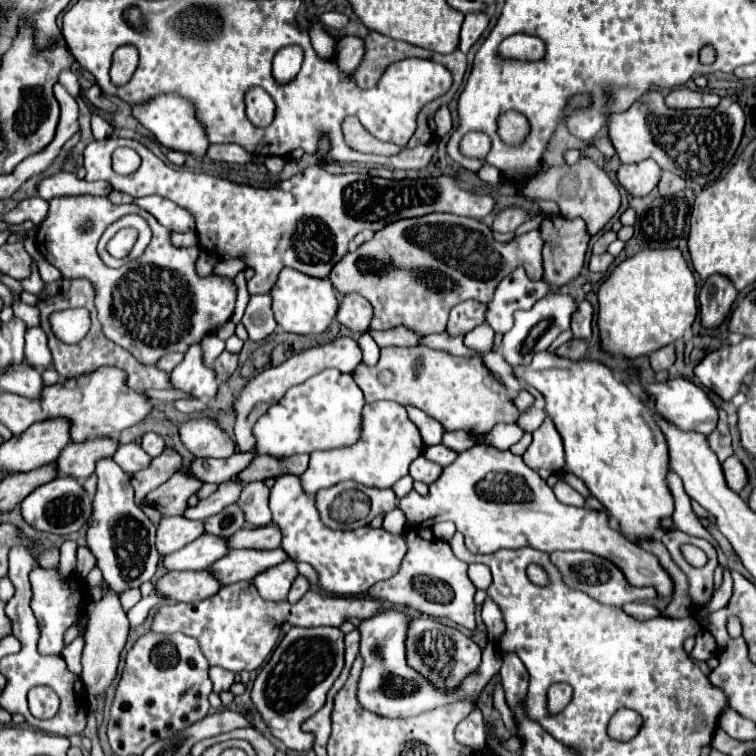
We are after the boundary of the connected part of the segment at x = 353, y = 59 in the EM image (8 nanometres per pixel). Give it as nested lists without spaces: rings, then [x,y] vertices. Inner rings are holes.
[[[343,37],[335,47],[335,63],[339,71],[353,71],[363,57],[363,39],[359,37]]]

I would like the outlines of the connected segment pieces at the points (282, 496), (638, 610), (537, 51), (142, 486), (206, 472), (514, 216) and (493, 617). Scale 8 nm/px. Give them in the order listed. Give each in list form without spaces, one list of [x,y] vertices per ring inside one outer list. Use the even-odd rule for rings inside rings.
[[[281,475],[275,477],[275,485],[271,487],[271,497],[269,497],[269,509],[273,513],[273,525],[277,525],[281,529],[281,549],[289,555],[289,559],[293,561],[307,561],[309,565],[313,565],[313,569],[319,575],[319,589],[323,593],[331,593],[335,597],[359,597],[363,593],[367,593],[375,583],[385,581],[389,577],[393,577],[397,573],[397,567],[401,565],[407,549],[405,549],[405,539],[403,535],[393,535],[387,533],[383,527],[381,529],[371,529],[367,527],[359,527],[355,531],[333,531],[329,527],[325,527],[319,519],[319,511],[315,507],[315,495],[309,495],[303,491],[301,479],[295,475]]]
[[[627,603],[623,607],[623,611],[639,621],[645,621],[645,619],[653,619],[653,617],[659,617],[659,611],[647,603]]]
[[[511,35],[501,43],[501,55],[521,59],[521,61],[537,61],[545,55],[545,45],[541,39],[531,35]]]
[[[165,449],[159,457],[151,459],[145,471],[137,471],[131,477],[131,485],[135,489],[135,501],[143,501],[143,497],[165,483],[173,473],[181,469],[181,455],[173,449]]]
[[[235,453],[229,459],[193,459],[189,467],[189,475],[199,479],[201,483],[225,483],[231,481],[239,471],[243,471],[249,461],[253,459],[253,453]]]
[[[509,207],[505,211],[501,211],[495,221],[493,221],[493,231],[499,231],[499,233],[507,233],[507,231],[515,231],[523,221],[531,219],[531,215],[519,207]]]
[[[485,599],[481,617],[483,617],[483,623],[486,625],[490,640],[498,640],[503,634],[503,631],[505,631],[505,623],[503,623],[503,617],[501,617],[499,607],[491,599]]]

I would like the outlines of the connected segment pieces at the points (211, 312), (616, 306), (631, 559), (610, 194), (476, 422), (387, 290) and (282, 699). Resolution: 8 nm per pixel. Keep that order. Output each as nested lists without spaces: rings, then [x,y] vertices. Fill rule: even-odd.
[[[97,195],[55,197],[49,201],[49,213],[41,225],[45,237],[37,237],[39,251],[63,273],[65,279],[91,281],[103,333],[109,335],[113,343],[125,347],[139,363],[155,365],[171,351],[185,353],[193,343],[201,343],[205,335],[233,315],[237,297],[235,283],[215,275],[205,279],[197,277],[195,261],[199,249],[171,245],[169,229],[137,205],[113,205],[109,197]],[[127,213],[141,215],[149,223],[153,239],[139,259],[129,261],[129,265],[119,269],[111,269],[99,259],[97,243],[101,233]],[[87,221],[91,221],[93,227],[83,231],[81,225]]]
[[[645,249],[613,269],[599,293],[601,349],[611,355],[637,359],[675,343],[697,317],[697,287],[679,249]]]
[[[487,443],[473,445],[469,451],[459,453],[459,457],[443,469],[441,477],[429,485],[427,495],[419,495],[413,489],[399,501],[397,507],[405,513],[411,527],[433,527],[441,521],[453,521],[457,531],[463,533],[467,549],[473,553],[485,555],[499,549],[519,547],[535,547],[547,553],[589,551],[609,559],[615,567],[621,567],[627,583],[635,587],[651,585],[657,589],[659,597],[673,595],[673,579],[661,567],[659,559],[637,543],[631,543],[619,531],[611,529],[605,511],[559,503],[545,479],[529,469],[521,457]]]
[[[581,157],[577,165],[563,165],[563,167],[549,167],[543,175],[533,177],[525,183],[523,195],[527,197],[539,197],[539,199],[553,199],[561,207],[561,215],[565,219],[581,217],[587,225],[587,235],[597,235],[607,221],[617,213],[621,205],[621,193],[619,187],[607,177],[607,173],[597,167],[591,159]]]
[[[417,345],[417,347],[385,347],[381,349],[381,359],[375,367],[365,367],[359,365],[353,373],[355,383],[359,383],[365,401],[373,403],[373,401],[397,401],[401,405],[415,405],[421,411],[425,411],[427,415],[431,415],[433,419],[437,419],[447,431],[457,431],[463,429],[471,435],[485,435],[493,429],[495,423],[515,423],[519,417],[517,407],[513,405],[511,397],[507,395],[505,387],[489,373],[489,369],[483,365],[481,357],[453,357],[445,351],[435,351],[429,349],[425,345]],[[415,361],[421,361],[421,367],[415,367]]]
[[[429,213],[389,223],[355,253],[347,253],[333,267],[329,279],[341,295],[359,293],[369,299],[375,309],[371,329],[387,331],[403,325],[423,337],[443,333],[449,311],[457,303],[467,299],[489,303],[503,275],[517,267],[523,267],[529,279],[541,279],[541,249],[543,239],[539,231],[517,235],[509,243],[497,243],[491,229],[477,219]]]
[[[291,627],[257,675],[251,701],[273,737],[281,739],[287,749],[299,753],[313,749],[315,739],[311,733],[301,731],[301,723],[323,707],[327,691],[343,669],[343,637],[337,627]]]

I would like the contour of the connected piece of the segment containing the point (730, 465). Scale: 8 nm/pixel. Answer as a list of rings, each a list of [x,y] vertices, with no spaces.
[[[729,457],[727,461],[723,461],[723,471],[725,471],[725,483],[729,483],[733,491],[741,491],[747,485],[745,467],[737,457]]]

